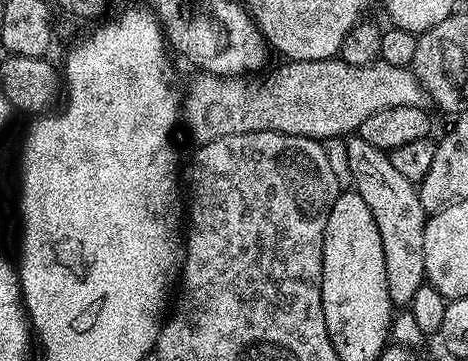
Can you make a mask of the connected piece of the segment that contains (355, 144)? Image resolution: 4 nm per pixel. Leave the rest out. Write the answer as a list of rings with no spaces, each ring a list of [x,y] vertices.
[[[357,136],[345,139],[346,151],[348,152],[348,164],[352,168],[352,189],[358,193],[368,204],[372,211],[372,217],[376,219],[376,228],[380,228],[380,244],[384,244],[384,272],[388,280],[388,296],[395,307],[409,307],[412,296],[426,282],[426,269],[424,268],[424,228],[428,211],[420,204],[418,187],[403,176],[392,164],[387,151],[368,144],[368,140]]]

